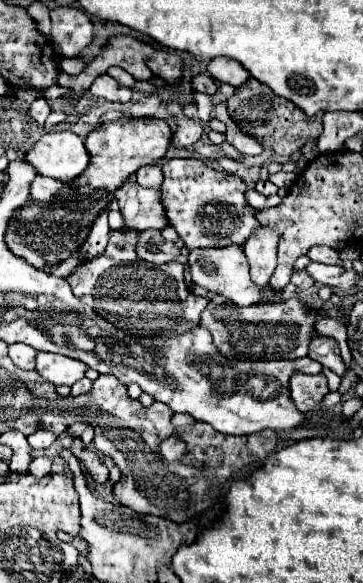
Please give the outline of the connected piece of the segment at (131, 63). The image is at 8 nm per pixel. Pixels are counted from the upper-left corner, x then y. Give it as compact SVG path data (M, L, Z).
M118 34L110 36L106 44L102 46L100 54L92 58L92 62L84 68L78 76L68 76L66 72L58 74L58 86L68 88L72 94L84 94L88 92L90 84L108 72L110 66L120 66L126 72L130 72L136 80L148 80L152 72L146 68L144 58L154 52L154 46L148 42L140 42L134 36Z

